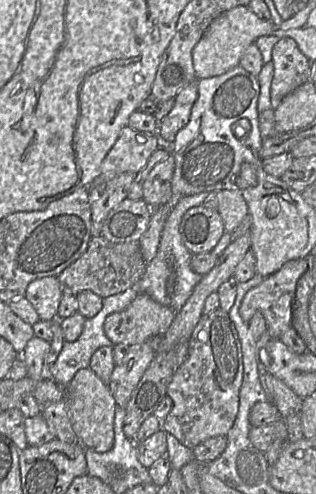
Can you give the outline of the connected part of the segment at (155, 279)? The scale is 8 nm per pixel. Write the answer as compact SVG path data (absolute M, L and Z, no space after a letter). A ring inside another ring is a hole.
M201 192L179 199L167 217L156 256L147 263L143 275L136 284L136 289L139 293L147 294L159 304L171 307L176 313L188 300L194 287L202 278L202 275L194 272L191 267L191 260L194 255L182 242L179 231L180 222L188 209L202 205L208 193ZM172 276L174 277L174 290L172 293L168 293L168 280Z

